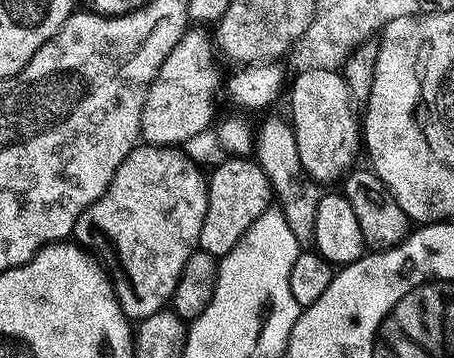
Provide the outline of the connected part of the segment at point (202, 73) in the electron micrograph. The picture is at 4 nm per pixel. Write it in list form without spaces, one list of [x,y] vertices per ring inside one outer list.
[[[189,29],[181,37],[181,41],[177,41],[177,45],[173,45],[173,53],[169,53],[169,57],[165,57],[165,65],[161,65],[161,69],[157,69],[157,77],[153,77],[153,85],[149,85],[149,93],[145,97],[145,109],[141,109],[141,135],[146,142],[156,145],[187,145],[183,143],[197,138],[210,125],[211,118],[215,115],[215,94],[221,91],[221,79],[219,83],[219,63],[215,60],[215,55],[217,56],[217,47],[208,32],[206,35],[203,31]]]

